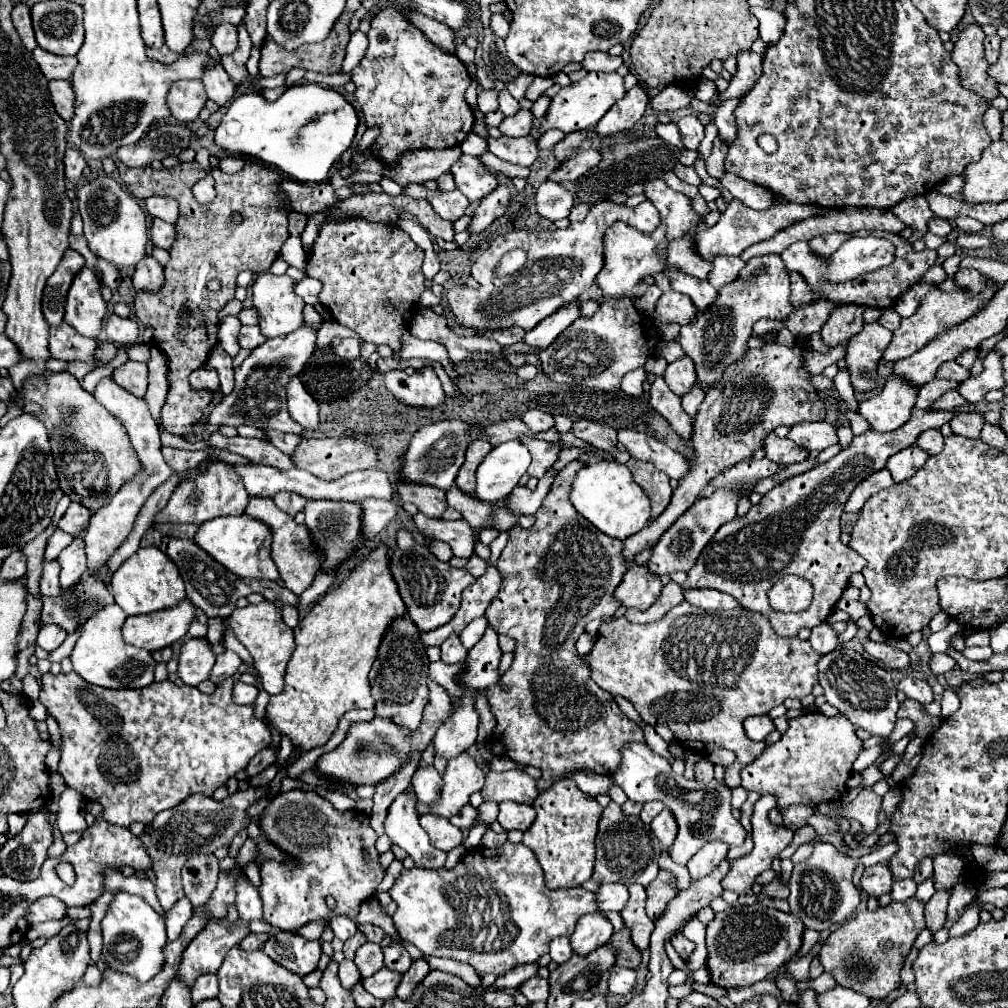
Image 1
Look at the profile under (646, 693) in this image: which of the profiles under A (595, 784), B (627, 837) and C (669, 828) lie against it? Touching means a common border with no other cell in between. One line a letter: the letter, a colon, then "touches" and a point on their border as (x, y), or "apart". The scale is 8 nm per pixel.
A: apart
B: apart
C: apart

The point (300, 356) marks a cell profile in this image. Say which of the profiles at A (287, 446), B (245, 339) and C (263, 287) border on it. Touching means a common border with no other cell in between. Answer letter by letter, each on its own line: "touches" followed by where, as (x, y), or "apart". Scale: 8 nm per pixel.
A: touches (284, 432)
B: touches (259, 344)
C: touches (285, 335)

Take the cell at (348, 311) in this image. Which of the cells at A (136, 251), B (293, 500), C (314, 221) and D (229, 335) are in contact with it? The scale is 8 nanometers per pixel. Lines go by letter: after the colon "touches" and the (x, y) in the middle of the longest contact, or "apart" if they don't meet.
A: apart
B: apart
C: touches (317, 236)
D: apart

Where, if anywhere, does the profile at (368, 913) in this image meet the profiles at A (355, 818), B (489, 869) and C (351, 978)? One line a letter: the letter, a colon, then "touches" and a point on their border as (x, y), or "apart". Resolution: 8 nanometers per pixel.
A: touches (361, 907)
B: touches (395, 929)
C: apart

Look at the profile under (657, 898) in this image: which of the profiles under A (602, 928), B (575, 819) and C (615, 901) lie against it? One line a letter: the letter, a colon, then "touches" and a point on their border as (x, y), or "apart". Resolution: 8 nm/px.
A: apart
B: apart
C: apart

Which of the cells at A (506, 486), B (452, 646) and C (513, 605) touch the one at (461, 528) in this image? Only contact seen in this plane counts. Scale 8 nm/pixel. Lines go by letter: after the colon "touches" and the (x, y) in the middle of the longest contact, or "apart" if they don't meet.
A: apart
B: apart
C: apart

